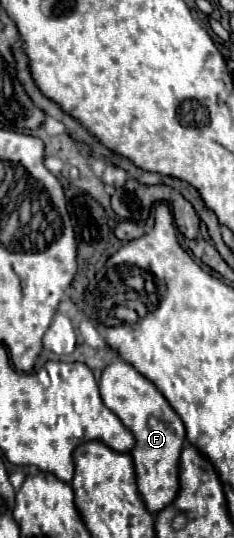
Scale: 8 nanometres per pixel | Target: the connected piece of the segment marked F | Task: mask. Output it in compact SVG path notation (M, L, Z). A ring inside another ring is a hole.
M117 359L105 367L99 379L101 399L111 409L121 423L133 433L135 447L131 449L131 457L135 463L137 489L149 513L159 513L167 507L177 491L179 491L179 453L185 441L185 427L179 415L171 409L167 399L157 391L157 387L147 381L141 373L137 373L129 363ZM115 363L115 365L113 365Z

